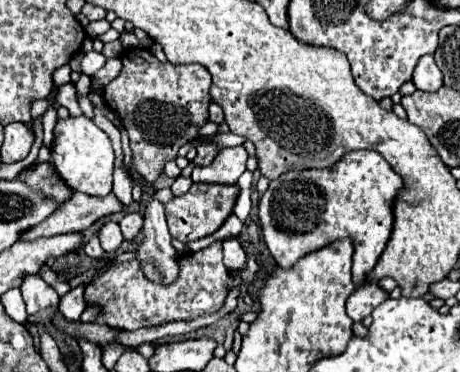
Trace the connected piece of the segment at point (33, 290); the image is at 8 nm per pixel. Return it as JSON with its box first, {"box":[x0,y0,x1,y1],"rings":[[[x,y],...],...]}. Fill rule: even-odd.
{"box":[20,276,60,316],"rings":[[[26,276],[20,290],[22,290],[24,302],[26,302],[28,316],[34,316],[36,312],[40,312],[48,306],[58,306],[58,302],[60,302],[58,294],[40,276]]]}

